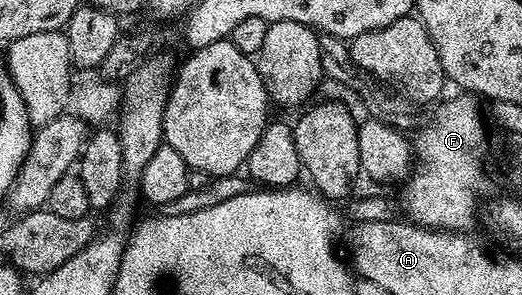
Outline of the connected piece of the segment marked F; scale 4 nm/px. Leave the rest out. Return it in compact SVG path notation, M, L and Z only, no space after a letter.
M468 92L454 95L454 98L446 97L436 107L438 110L421 127L416 127L417 135L411 138L415 161L411 173L404 179L405 191L399 195L399 202L408 221L418 226L469 232L474 229L477 201L485 186L485 149L489 138L485 135L485 118L481 115L482 103Z

